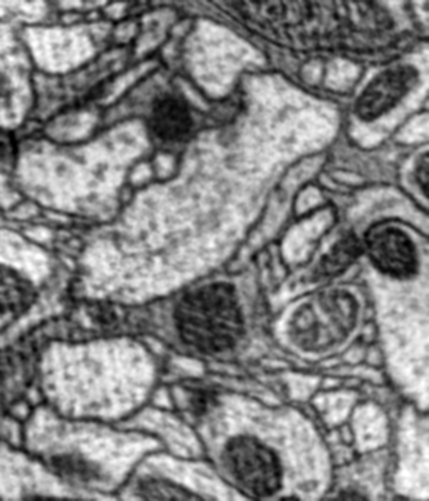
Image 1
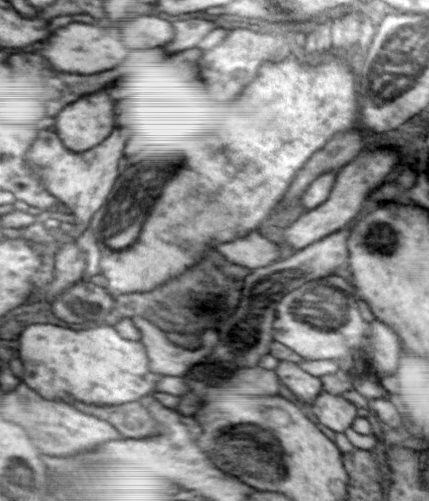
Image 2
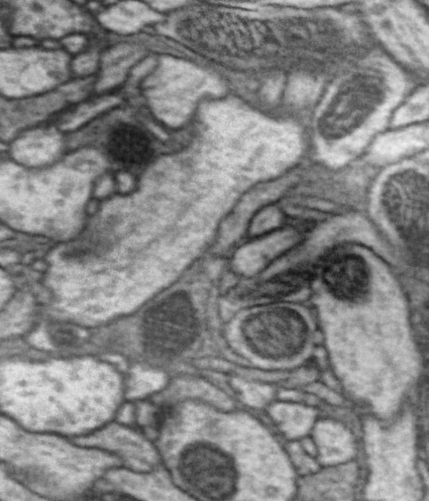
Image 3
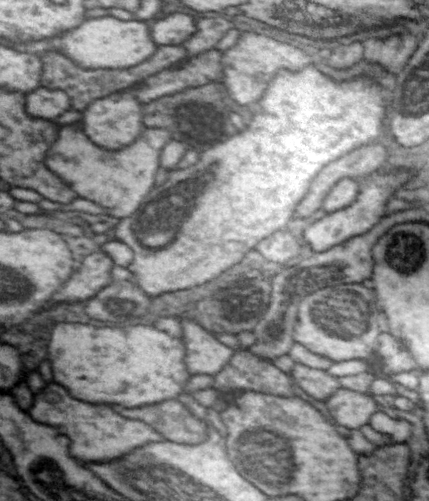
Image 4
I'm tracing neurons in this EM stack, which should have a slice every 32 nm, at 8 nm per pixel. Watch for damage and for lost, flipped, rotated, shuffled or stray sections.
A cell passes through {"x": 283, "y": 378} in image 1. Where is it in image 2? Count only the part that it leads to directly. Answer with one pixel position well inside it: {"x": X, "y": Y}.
{"x": 304, "y": 387}

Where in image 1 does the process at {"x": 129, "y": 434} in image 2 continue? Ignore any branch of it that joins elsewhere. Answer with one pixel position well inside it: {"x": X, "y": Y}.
{"x": 181, "y": 442}

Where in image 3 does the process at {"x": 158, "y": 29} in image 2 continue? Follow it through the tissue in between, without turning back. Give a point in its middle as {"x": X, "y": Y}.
{"x": 85, "y": 65}

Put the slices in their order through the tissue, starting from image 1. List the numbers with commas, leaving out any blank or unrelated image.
1, 3, 4, 2

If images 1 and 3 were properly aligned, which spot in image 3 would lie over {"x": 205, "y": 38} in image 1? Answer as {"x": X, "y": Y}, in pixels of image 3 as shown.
{"x": 165, "y": 75}

